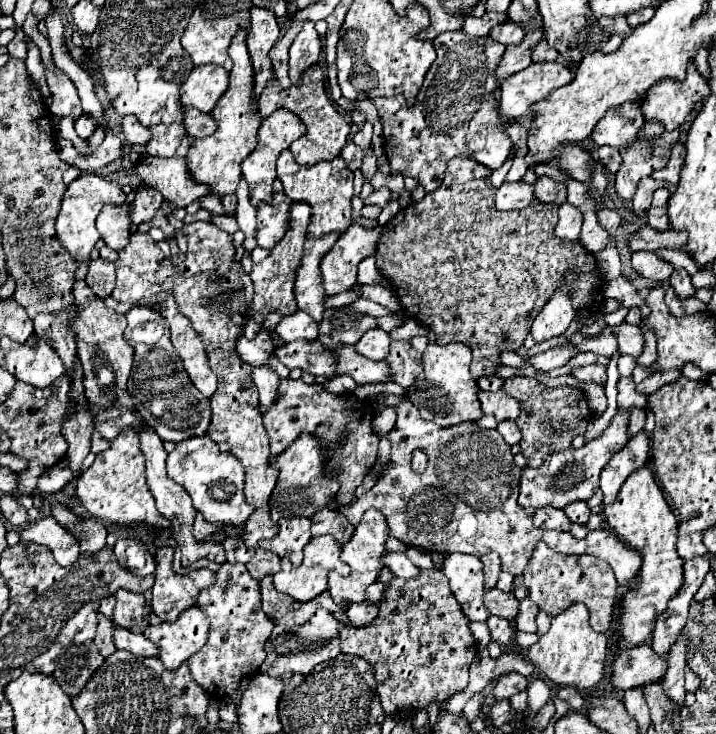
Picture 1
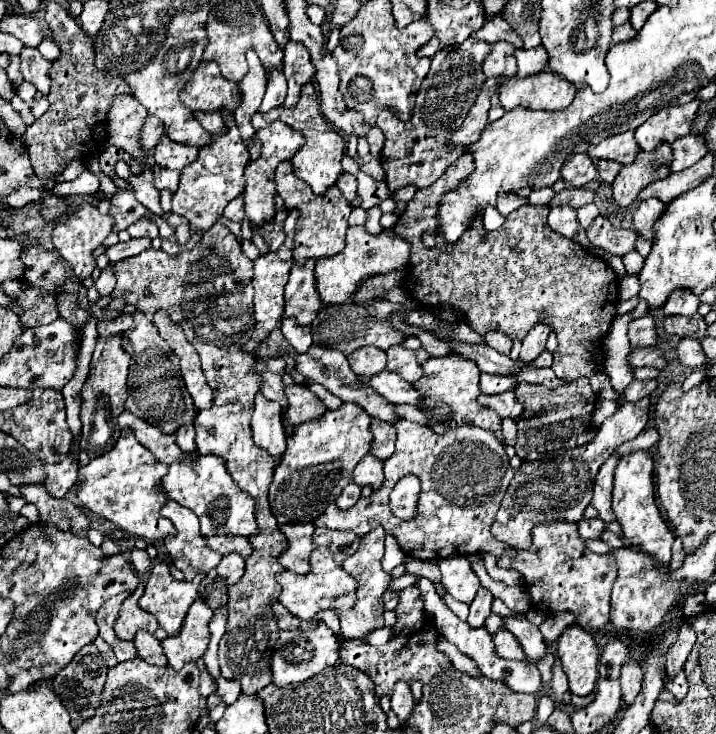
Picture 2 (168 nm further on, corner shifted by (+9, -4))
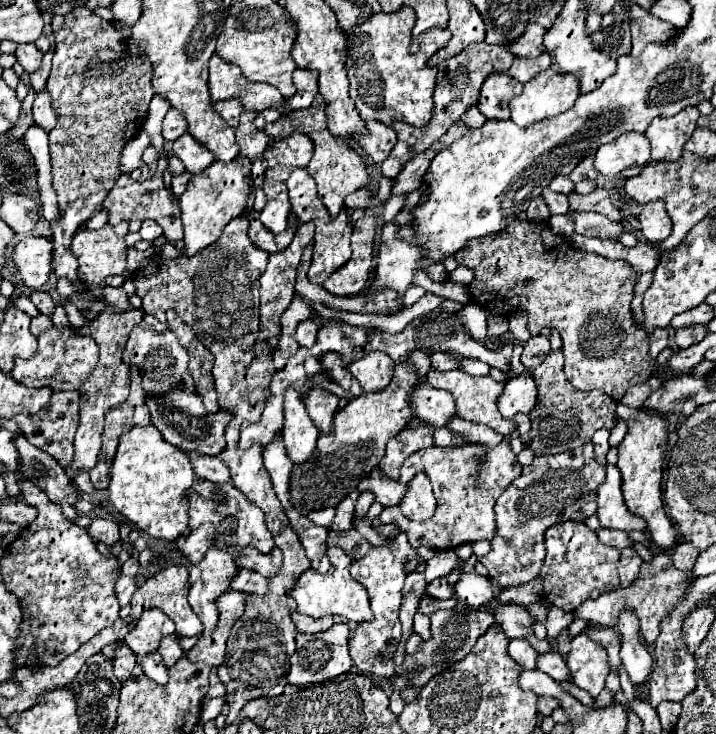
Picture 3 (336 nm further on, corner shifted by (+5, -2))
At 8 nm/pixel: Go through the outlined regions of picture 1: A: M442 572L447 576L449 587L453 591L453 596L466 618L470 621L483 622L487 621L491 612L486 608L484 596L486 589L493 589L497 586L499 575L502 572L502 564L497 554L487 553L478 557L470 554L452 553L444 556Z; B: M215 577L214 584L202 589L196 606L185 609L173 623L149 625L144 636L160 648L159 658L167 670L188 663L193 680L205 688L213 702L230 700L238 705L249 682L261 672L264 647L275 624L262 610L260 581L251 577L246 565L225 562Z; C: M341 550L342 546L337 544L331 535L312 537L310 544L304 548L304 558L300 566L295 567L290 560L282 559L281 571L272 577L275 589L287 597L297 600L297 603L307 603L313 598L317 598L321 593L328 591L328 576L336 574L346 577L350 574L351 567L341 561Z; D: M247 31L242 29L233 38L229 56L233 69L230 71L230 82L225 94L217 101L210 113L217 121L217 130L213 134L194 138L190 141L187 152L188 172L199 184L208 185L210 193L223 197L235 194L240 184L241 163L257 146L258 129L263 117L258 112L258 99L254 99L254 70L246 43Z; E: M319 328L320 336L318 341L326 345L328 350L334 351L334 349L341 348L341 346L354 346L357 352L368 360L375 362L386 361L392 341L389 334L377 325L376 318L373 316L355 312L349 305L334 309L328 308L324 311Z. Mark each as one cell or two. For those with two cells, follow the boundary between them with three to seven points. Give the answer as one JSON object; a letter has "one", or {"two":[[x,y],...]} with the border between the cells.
{"A":{"two":[[480,557],[483,586],[485,589]]},"B":{"two":[[197,605],[208,618],[208,638],[186,662]]},"C":"one","D":"one","E":{"two":[[379,327],[370,328],[356,342],[355,346]]}}

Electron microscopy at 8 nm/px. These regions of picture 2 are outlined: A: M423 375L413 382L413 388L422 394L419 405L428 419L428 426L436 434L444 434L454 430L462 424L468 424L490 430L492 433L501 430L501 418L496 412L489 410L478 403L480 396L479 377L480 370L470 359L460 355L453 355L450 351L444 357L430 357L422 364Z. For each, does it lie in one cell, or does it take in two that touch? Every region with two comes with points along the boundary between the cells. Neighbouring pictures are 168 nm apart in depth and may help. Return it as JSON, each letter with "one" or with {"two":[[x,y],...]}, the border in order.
{"A":"one"}

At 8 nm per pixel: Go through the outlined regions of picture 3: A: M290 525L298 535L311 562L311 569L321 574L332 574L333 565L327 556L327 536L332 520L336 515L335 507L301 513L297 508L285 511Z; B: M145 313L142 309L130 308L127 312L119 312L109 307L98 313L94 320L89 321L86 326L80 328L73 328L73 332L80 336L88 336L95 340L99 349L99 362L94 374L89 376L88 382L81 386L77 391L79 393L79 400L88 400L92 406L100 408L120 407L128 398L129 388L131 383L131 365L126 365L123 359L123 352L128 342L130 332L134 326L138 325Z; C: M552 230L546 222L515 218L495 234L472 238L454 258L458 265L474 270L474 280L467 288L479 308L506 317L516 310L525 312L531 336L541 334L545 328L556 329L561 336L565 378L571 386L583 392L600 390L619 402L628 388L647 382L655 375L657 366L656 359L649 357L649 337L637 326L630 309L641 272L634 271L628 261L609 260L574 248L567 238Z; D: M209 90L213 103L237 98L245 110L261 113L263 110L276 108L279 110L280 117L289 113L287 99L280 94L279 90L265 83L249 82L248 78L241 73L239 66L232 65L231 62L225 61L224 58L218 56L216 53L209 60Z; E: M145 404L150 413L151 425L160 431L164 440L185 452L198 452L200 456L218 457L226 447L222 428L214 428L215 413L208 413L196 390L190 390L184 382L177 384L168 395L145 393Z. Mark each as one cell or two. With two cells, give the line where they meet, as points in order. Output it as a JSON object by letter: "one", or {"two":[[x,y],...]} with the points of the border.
{"A":{"two":[[306,514],[317,525],[328,529]]},"B":"one","C":"one","D":"one","E":"one"}

